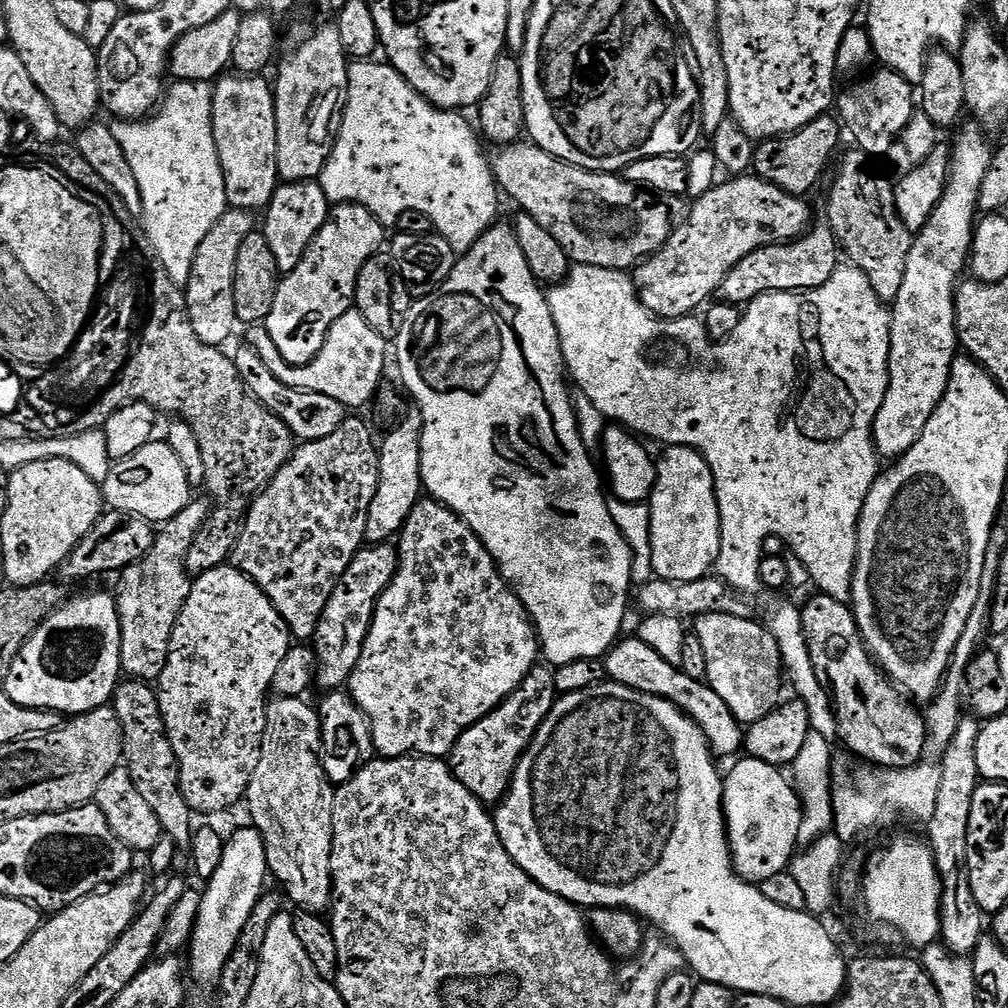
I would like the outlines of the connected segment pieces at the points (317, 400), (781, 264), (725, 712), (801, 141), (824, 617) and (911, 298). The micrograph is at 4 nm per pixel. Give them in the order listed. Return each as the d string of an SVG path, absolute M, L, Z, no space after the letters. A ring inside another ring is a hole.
M241 346L237 352L234 352L234 359L238 378L242 378L249 394L258 402L262 402L266 410L282 418L282 422L286 422L286 426L297 441L326 438L326 434L334 434L334 430L342 426L342 422L346 419L346 409L344 405L334 402L334 398L326 398L326 394L304 392L300 388L286 386L278 378L274 378L274 374L270 374L266 362L262 362L256 351L247 346Z
M827 223L818 224L809 227L799 240L791 240L788 244L771 244L742 258L742 262L738 262L738 266L726 274L718 293L719 299L725 304L746 306L767 292L809 292L826 283L838 267L838 241L836 233Z
M639 638L617 642L608 655L603 657L604 670L607 679L613 684L625 684L639 692L645 692L651 696L657 696L663 700L669 700L675 708L688 715L702 730L702 734L708 739L708 747L717 757L735 757L741 751L746 735L745 729L730 714L730 706L714 694L714 690L704 680L695 680L681 672L679 667L666 662L664 658L646 642Z
M825 114L785 136L772 136L769 140L759 141L756 144L752 172L761 180L778 186L778 190L786 190L786 194L807 197L807 192L815 190L816 183L831 166L832 155L840 148L840 132L841 121L835 115Z
M815 595L799 612L818 682L829 684L834 697L839 743L844 743L853 757L861 756L872 766L901 769L919 763L928 736L921 709L902 694L884 669L872 659L864 647L851 607L845 601Z
M965 123L959 129L960 137L952 148L952 169L948 175L948 185L924 229L915 233L910 258L906 258L906 278L902 278L902 290L898 290L898 298L890 305L892 329L888 359L888 389L886 398L882 398L878 418L872 423L872 441L876 443L877 452L884 458L905 456L910 446L918 442L922 430L926 430L926 422L930 422L930 414L934 414L934 410L946 394L952 363L956 361L958 355L956 289L965 275L963 272L966 272L970 264L972 233L976 231L978 223L982 180L986 178L986 170L990 170L990 162L994 155L994 144L988 141L989 133L979 123L971 123Z

